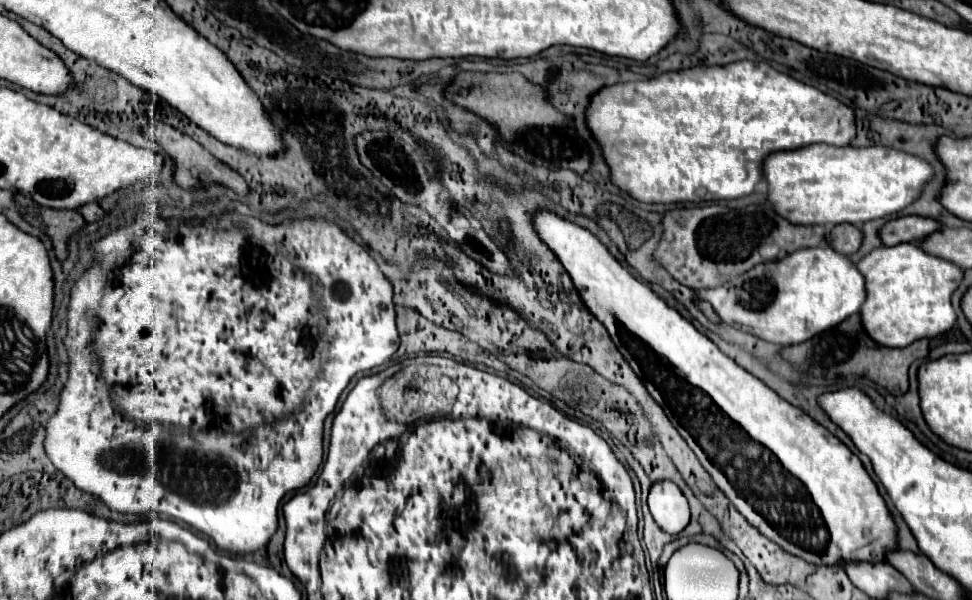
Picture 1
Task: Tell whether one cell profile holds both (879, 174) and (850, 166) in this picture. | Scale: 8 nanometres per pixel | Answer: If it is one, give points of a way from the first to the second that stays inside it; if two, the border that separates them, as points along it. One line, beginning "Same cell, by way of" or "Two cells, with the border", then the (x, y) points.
Same cell, by way of (864, 173)

